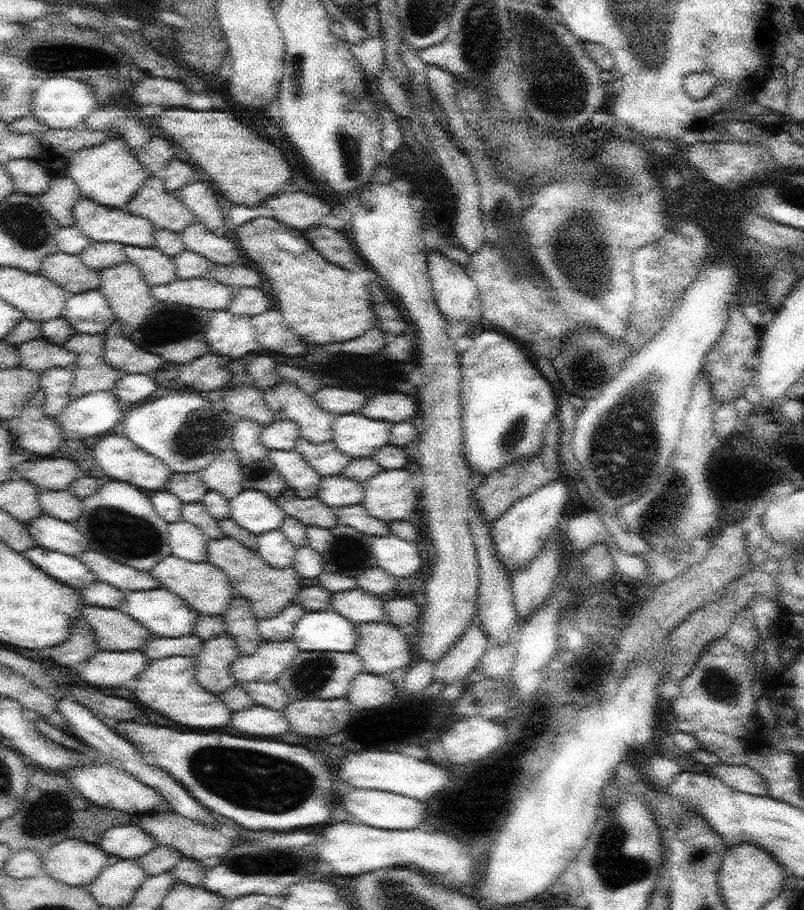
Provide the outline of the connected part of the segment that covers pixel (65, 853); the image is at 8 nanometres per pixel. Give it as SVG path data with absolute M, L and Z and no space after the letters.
M77 838L55 844L43 858L43 872L69 886L89 886L103 868L109 854L99 844Z

